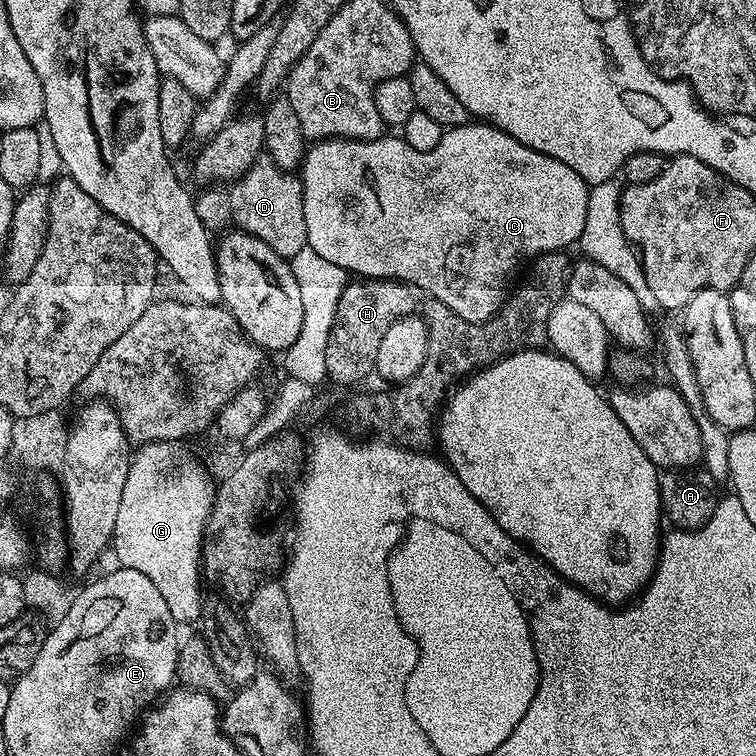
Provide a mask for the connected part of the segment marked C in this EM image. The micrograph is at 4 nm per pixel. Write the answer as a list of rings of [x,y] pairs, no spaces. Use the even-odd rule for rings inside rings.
[[[469,122],[447,129],[438,146],[429,152],[414,150],[405,139],[396,136],[385,134],[378,140],[322,140],[313,143],[304,153],[302,183],[307,247],[314,249],[321,258],[334,262],[334,266],[342,266],[345,272],[360,278],[403,280],[405,284],[415,284],[421,293],[454,310],[458,318],[466,318],[466,322],[471,324],[484,324],[487,320],[493,320],[504,307],[505,300],[517,283],[516,275],[519,274],[520,267],[522,272],[525,265],[536,257],[547,252],[571,249],[571,244],[573,247],[579,241],[582,226],[586,226],[589,185],[578,174],[574,174],[566,162],[558,162],[558,158],[550,158],[538,150],[530,150],[530,146],[522,146],[522,142],[510,138],[510,134],[487,122]]]

